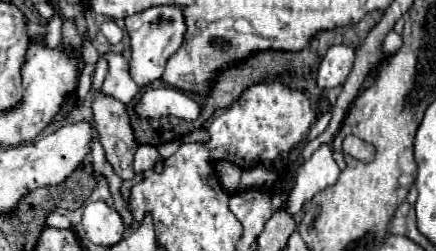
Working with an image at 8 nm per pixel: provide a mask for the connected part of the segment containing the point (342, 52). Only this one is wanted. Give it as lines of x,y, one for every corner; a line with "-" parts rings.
331,46
321,60
317,72
317,84
321,88
333,88
347,80
355,60
355,50
349,46

